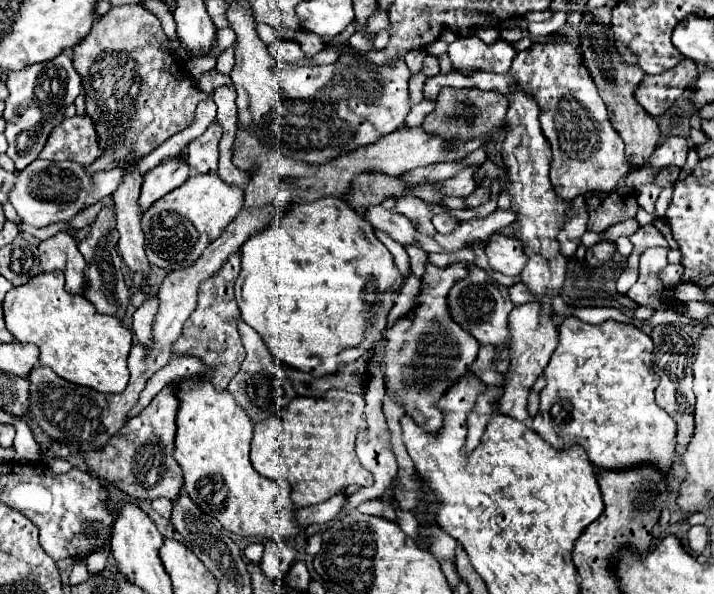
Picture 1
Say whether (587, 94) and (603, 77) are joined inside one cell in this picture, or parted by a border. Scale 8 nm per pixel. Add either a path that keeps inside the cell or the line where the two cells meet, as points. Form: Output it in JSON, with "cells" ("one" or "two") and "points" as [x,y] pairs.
{"cells":"two","points":[[582,55],[584,65],[587,67],[607,107],[612,127],[616,130],[616,135],[623,139],[627,164]]}

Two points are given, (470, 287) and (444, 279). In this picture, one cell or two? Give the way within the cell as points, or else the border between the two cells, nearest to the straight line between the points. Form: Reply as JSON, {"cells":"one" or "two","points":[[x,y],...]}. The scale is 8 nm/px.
{"cells":"two","points":[[471,264],[468,277],[457,282],[449,292],[448,305],[455,322],[458,322],[464,329],[467,329],[467,332],[475,336],[482,345]]}

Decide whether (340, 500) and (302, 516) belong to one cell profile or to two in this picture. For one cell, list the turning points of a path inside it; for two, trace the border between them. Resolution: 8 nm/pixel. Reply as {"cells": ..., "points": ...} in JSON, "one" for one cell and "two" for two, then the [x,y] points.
{"cells":"one","points":[[321,515]]}

